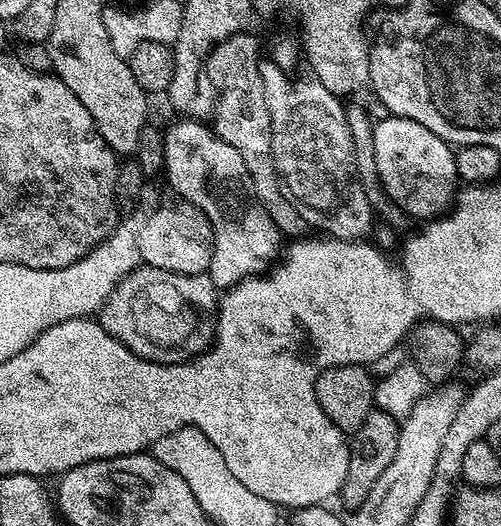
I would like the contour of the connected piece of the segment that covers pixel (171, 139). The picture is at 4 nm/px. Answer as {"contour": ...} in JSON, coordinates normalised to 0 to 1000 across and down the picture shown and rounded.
{"contour":[[[351,226],[335,245],[327,249],[327,321],[325,331],[347,365],[367,386],[377,386],[401,399],[423,428],[425,464],[429,477],[423,483],[423,498],[417,511],[417,527],[425,532],[431,551],[451,555],[465,544],[475,544],[511,521],[523,521],[535,511],[537,502],[547,500],[559,489],[561,468],[555,468],[561,441],[553,426],[529,403],[527,392],[513,378],[505,359],[505,342],[497,337],[497,323],[489,304],[475,295],[475,287],[433,260],[427,245],[407,230],[395,226]]]}

